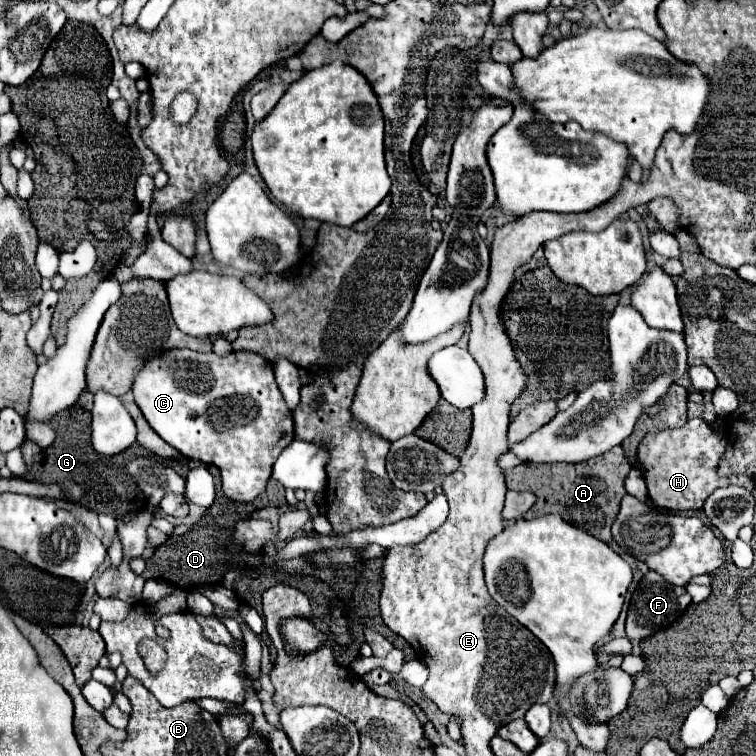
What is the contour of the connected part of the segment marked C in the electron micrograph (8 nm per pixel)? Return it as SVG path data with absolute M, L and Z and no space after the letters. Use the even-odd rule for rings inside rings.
M169 349L145 361L131 391L161 439L187 459L219 467L223 493L233 501L247 503L265 491L273 463L295 437L293 413L275 383L271 363L259 353L233 351L219 357Z

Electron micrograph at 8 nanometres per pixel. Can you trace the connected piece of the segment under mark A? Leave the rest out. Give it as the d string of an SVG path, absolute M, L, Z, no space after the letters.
M621 447L611 449L609 453L597 455L589 461L583 461L577 465L567 465L567 475L565 473L557 475L557 467L553 467L551 471L543 471L543 473L551 473L551 475L533 475L533 471L529 471L529 465L525 465L525 463L517 465L517 467L505 471L507 487L509 487L509 471L513 471L511 473L513 485L517 485L517 481L519 481L519 489L533 491L537 495L537 501L529 509L525 519L547 515L547 513L559 513L565 521L569 521L575 527L581 527L589 535L593 535L605 543L611 541L611 525L619 513L621 497L627 493L623 487L623 481L625 481L627 473L631 471L631 465L623 457Z

